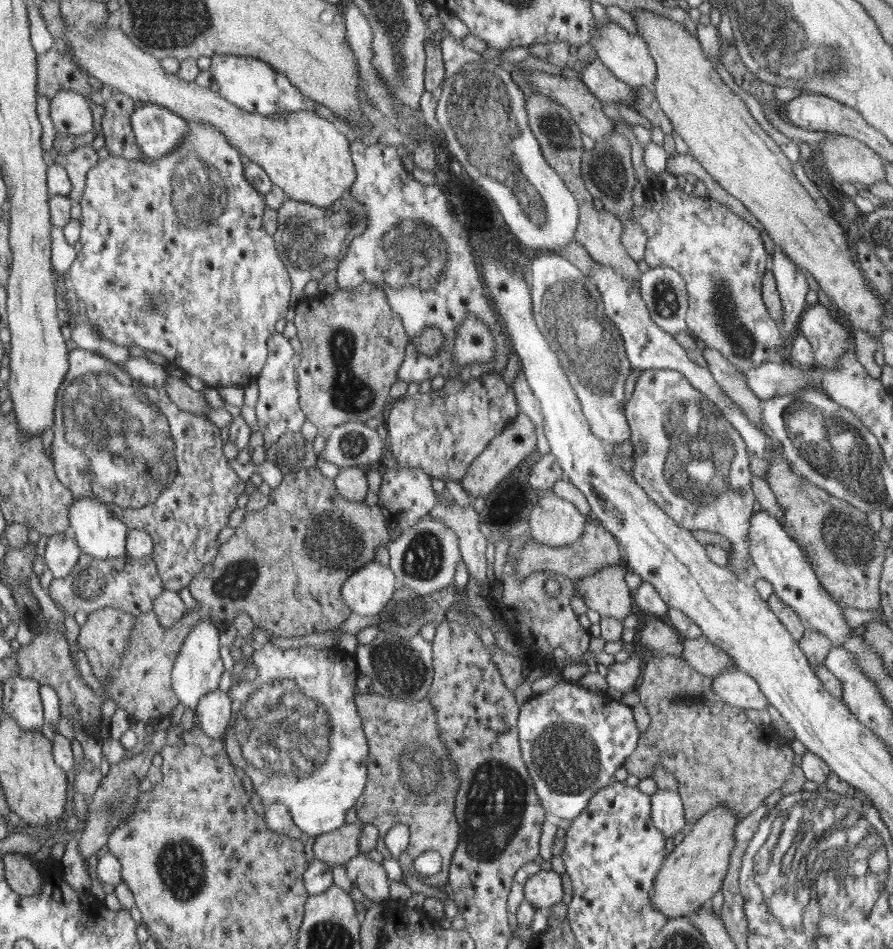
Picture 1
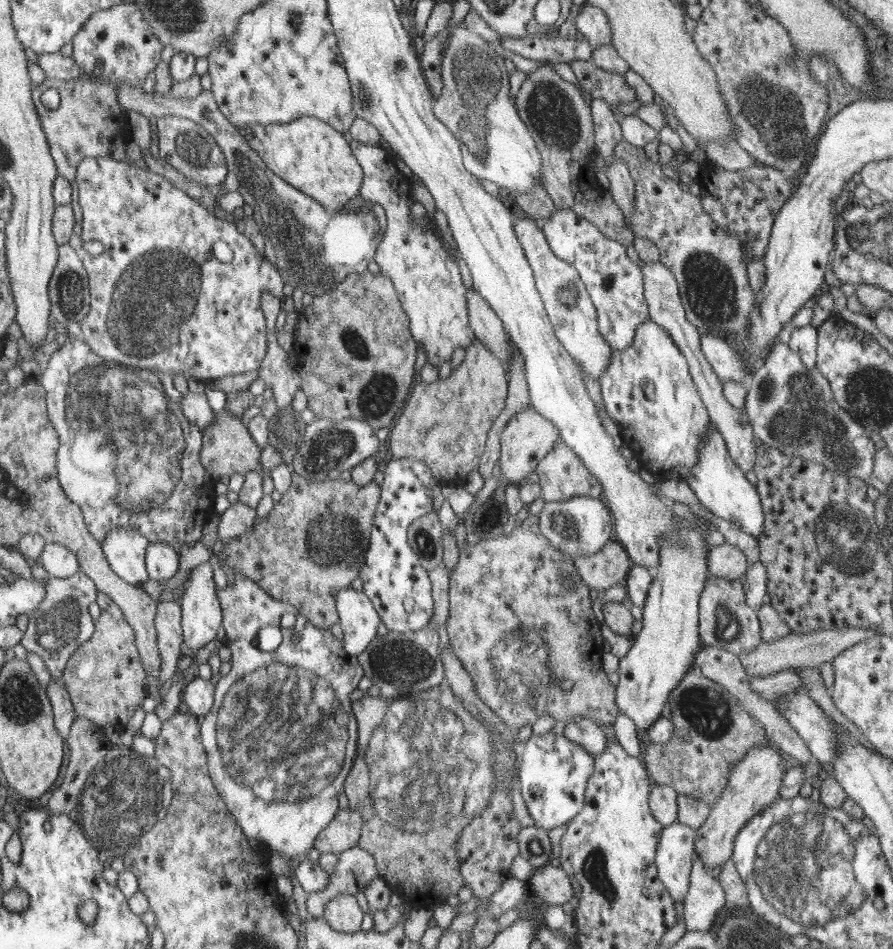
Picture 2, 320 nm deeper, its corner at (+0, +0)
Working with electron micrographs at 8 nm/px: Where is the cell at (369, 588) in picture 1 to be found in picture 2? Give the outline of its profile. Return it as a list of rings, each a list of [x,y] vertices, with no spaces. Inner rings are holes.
[[[359,587],[340,590],[336,596],[344,648],[351,655],[367,651],[378,634],[380,618],[373,601]]]

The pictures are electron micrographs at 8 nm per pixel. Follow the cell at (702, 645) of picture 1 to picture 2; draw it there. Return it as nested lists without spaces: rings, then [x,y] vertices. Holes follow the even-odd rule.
[[[858,628],[822,629],[806,634],[792,633],[772,642],[761,641],[752,653],[740,654],[740,662],[748,676],[771,675],[784,670],[801,668],[819,668],[826,662],[832,662],[845,649],[856,645],[865,633]]]

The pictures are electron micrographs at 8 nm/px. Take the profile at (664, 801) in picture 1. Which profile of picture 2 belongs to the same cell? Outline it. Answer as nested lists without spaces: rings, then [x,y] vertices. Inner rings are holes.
[[[673,822],[663,828],[658,854],[659,879],[678,902],[684,902],[689,889],[690,875],[694,862],[693,829],[681,822]]]

